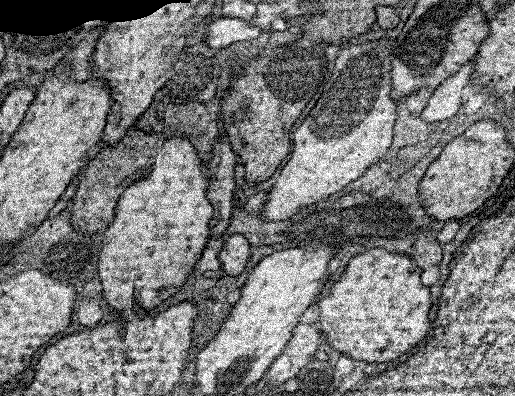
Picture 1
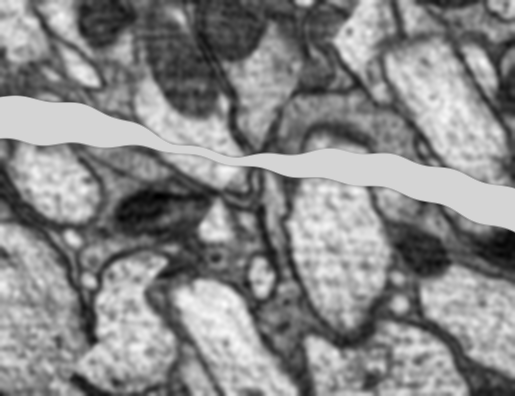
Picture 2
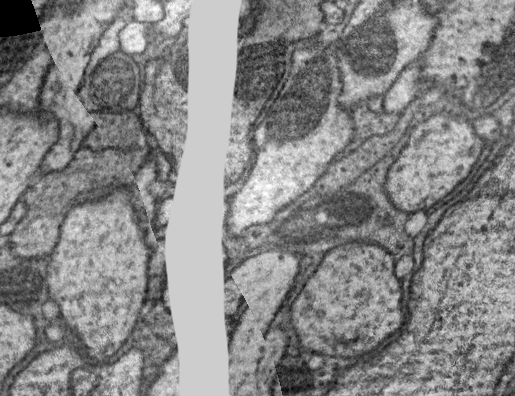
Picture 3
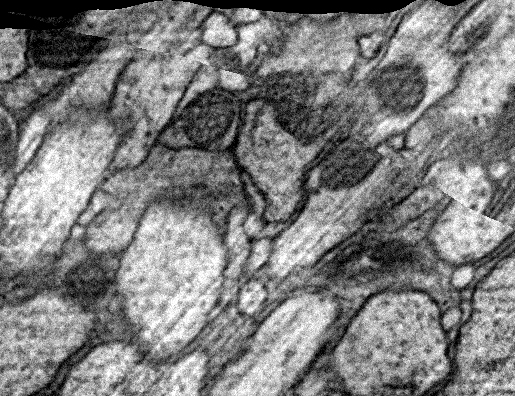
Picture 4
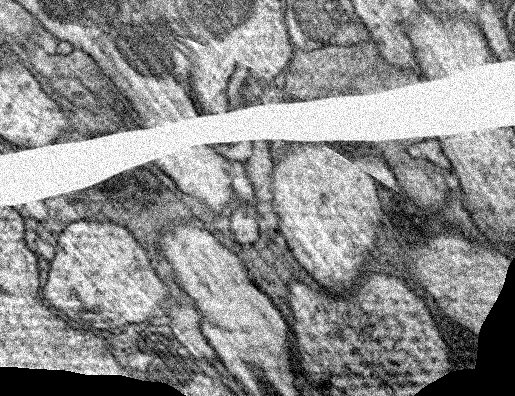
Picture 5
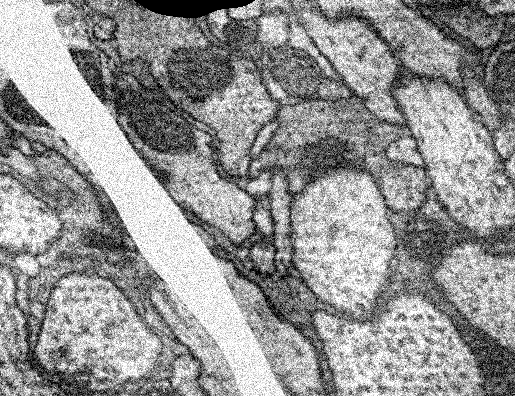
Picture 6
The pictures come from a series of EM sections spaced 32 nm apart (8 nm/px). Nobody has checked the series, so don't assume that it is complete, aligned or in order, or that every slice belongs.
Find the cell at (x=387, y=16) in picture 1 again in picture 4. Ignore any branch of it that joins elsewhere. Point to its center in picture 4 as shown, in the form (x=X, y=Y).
(x=369, y=48)

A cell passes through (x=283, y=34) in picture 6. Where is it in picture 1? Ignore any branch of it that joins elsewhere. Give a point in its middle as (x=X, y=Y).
(x=227, y=31)

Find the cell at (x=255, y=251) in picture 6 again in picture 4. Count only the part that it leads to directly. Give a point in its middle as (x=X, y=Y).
(x=254, y=295)

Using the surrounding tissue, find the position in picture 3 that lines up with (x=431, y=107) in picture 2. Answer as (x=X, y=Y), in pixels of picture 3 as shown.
(x=10, y=173)

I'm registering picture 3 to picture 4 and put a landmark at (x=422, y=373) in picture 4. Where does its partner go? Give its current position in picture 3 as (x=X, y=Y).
(x=375, y=324)

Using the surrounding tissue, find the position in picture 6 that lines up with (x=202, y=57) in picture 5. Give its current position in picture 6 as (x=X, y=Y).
(x=220, y=131)

